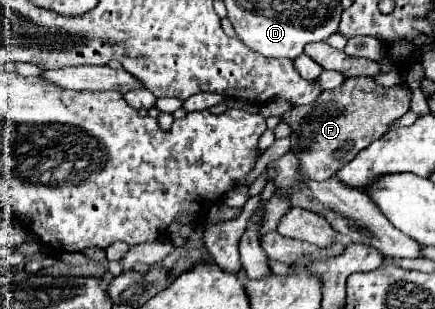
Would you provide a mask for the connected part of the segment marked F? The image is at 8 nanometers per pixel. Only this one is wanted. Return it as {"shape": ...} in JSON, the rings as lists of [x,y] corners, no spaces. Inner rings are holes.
{"shape":[[[348,78],[336,90],[324,90],[322,96],[308,106],[294,106],[282,116],[292,128],[292,152],[300,160],[302,172],[312,180],[326,180],[348,164],[360,150],[384,136],[390,126],[410,110],[412,92],[406,84],[384,88],[374,78]]]}

